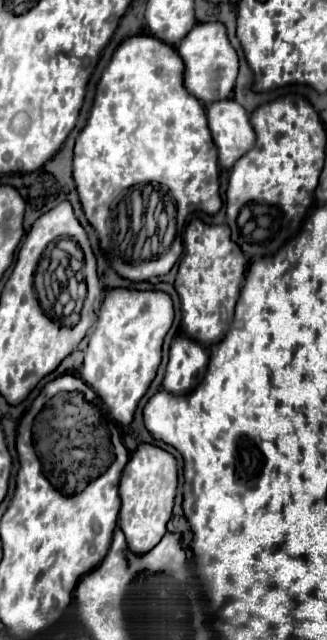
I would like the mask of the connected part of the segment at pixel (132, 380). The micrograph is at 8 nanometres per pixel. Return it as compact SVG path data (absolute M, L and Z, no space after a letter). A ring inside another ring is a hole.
M108 290L98 312L98 322L90 334L84 352L80 378L96 390L98 398L108 406L112 418L126 426L134 418L140 398L150 388L156 370L162 362L164 336L174 320L172 300L164 292L138 290Z

